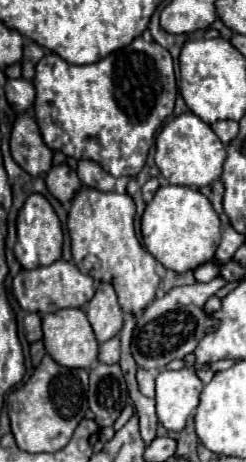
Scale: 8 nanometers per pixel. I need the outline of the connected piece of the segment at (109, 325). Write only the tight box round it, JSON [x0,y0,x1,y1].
[85,282,123,342]

